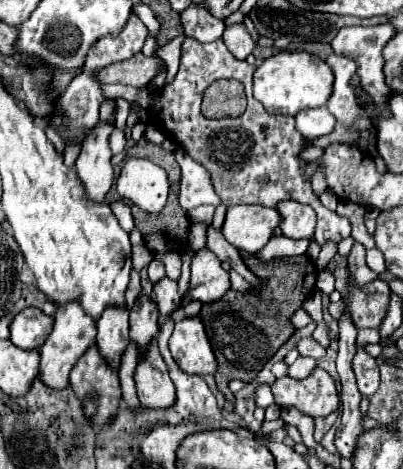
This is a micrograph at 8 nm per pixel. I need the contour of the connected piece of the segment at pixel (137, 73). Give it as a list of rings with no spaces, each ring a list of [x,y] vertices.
[[[137,52],[133,58],[117,62],[101,70],[99,78],[105,84],[129,84],[129,86],[151,86],[155,76],[165,68],[165,62],[159,58],[147,58],[143,52]]]

